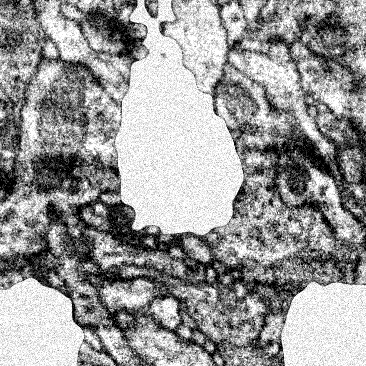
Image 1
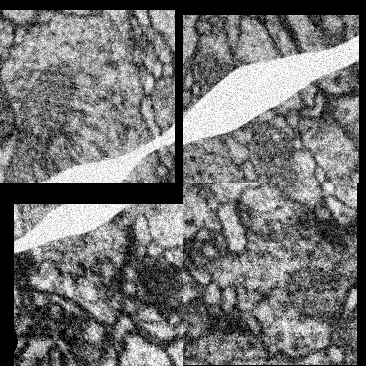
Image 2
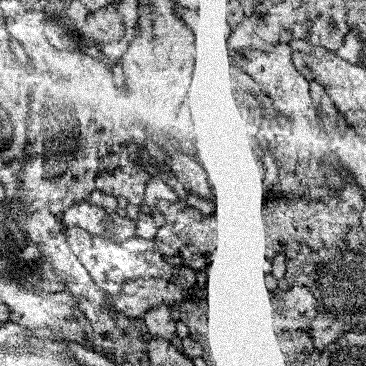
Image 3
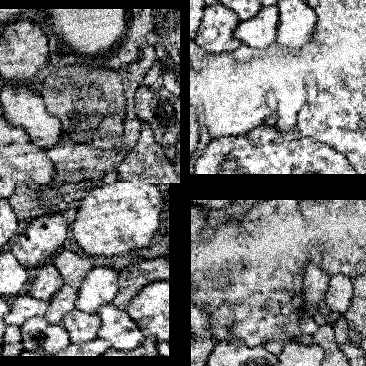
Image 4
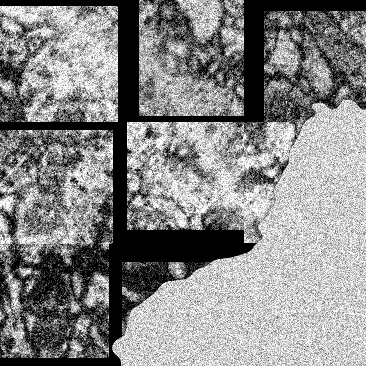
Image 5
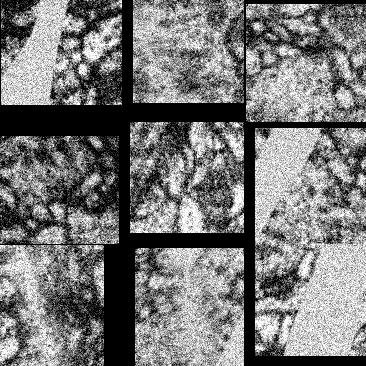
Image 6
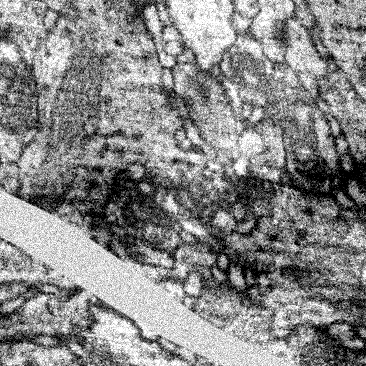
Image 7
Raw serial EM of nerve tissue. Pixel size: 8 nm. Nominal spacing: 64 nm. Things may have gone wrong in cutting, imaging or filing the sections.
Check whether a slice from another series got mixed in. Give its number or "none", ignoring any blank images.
4

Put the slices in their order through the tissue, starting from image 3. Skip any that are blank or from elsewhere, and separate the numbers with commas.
3, 1, 7, 2, 5, 6

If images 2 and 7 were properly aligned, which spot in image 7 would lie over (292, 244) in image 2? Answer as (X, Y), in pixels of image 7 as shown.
(304, 223)

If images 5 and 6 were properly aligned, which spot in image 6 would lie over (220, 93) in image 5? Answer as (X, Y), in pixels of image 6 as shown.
(140, 330)

